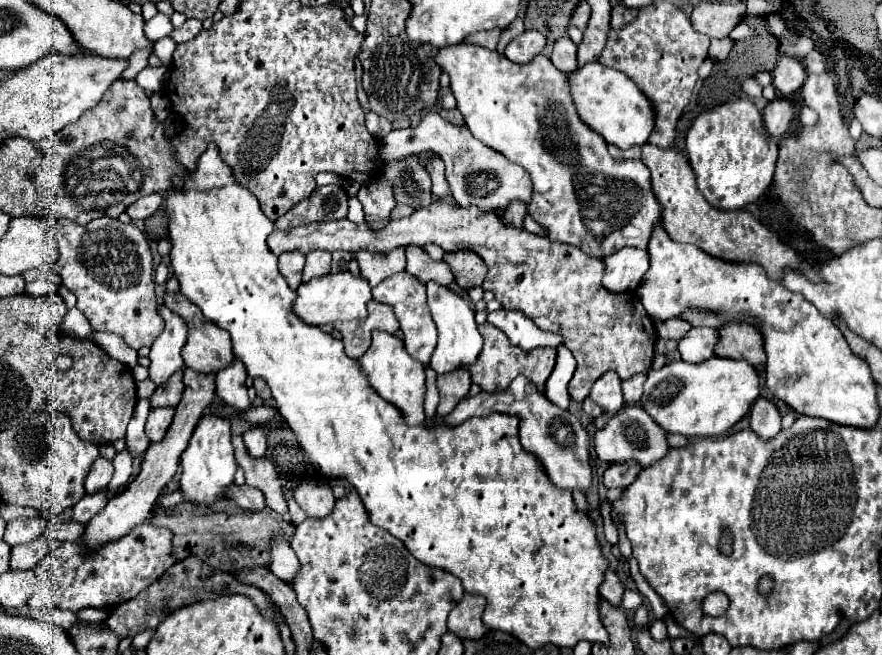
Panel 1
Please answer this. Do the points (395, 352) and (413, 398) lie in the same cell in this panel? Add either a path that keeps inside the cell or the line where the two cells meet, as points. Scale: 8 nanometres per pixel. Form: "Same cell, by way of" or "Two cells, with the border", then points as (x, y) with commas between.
Same cell, by way of (414, 397)

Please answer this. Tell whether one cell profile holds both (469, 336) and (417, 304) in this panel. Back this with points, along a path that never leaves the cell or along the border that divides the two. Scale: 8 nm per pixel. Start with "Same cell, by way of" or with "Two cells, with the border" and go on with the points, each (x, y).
Two cells, with the border (426, 284), (428, 306), (431, 310), (431, 315), (438, 331), (438, 343), (435, 347), (433, 356), (431, 357), (429, 364)

